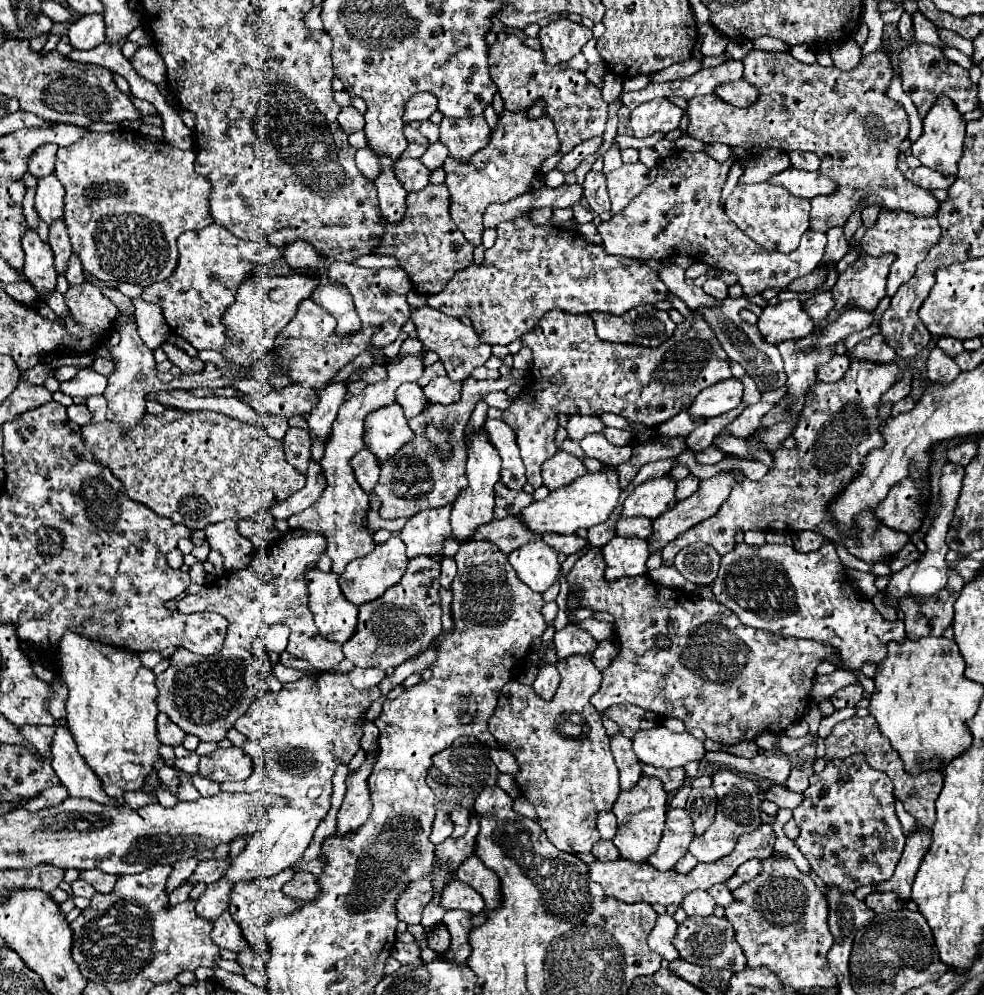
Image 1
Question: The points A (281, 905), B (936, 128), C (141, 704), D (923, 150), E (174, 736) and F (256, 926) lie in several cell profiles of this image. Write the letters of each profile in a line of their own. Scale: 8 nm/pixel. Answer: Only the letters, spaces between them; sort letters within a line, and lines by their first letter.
A F
B D
C
E

